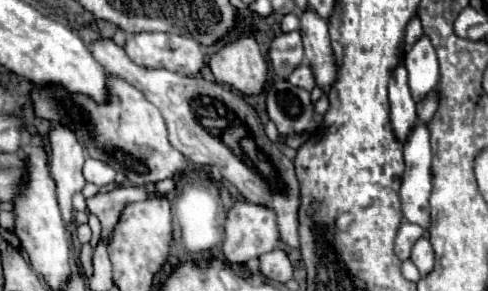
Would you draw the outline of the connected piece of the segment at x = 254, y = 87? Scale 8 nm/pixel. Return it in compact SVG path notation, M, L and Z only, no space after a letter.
M251 27L241 29L235 41L225 43L217 53L213 53L209 67L217 83L231 85L247 95L261 93L269 77L267 63L259 51Z

